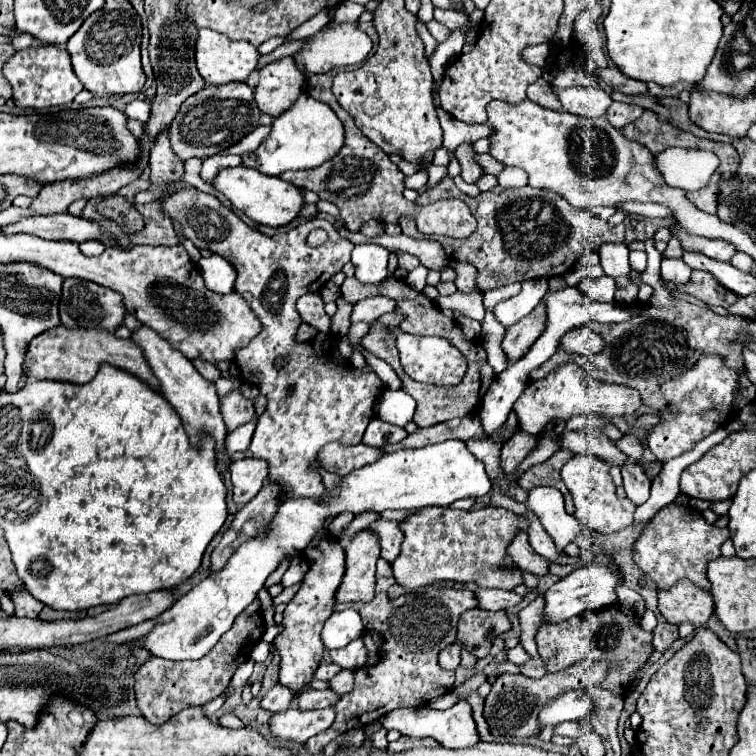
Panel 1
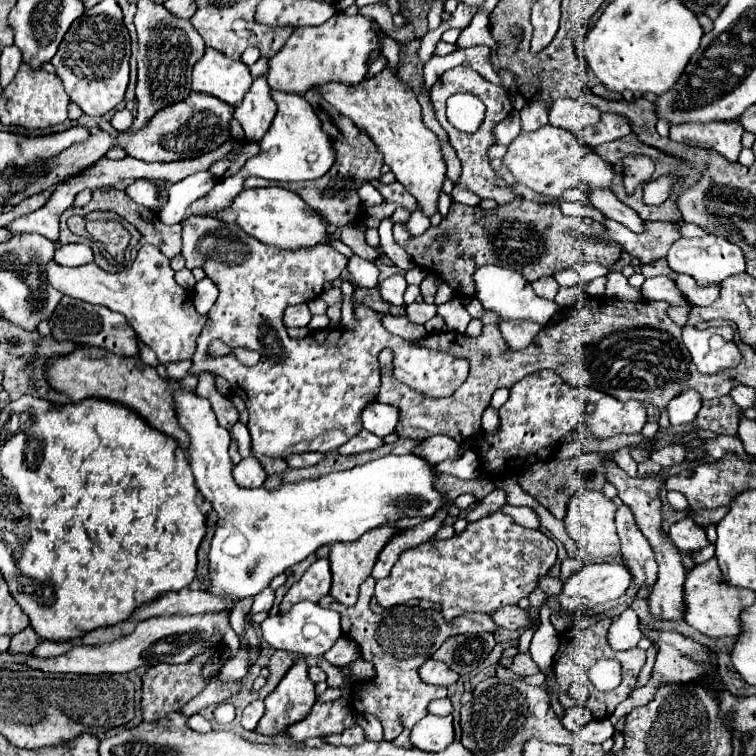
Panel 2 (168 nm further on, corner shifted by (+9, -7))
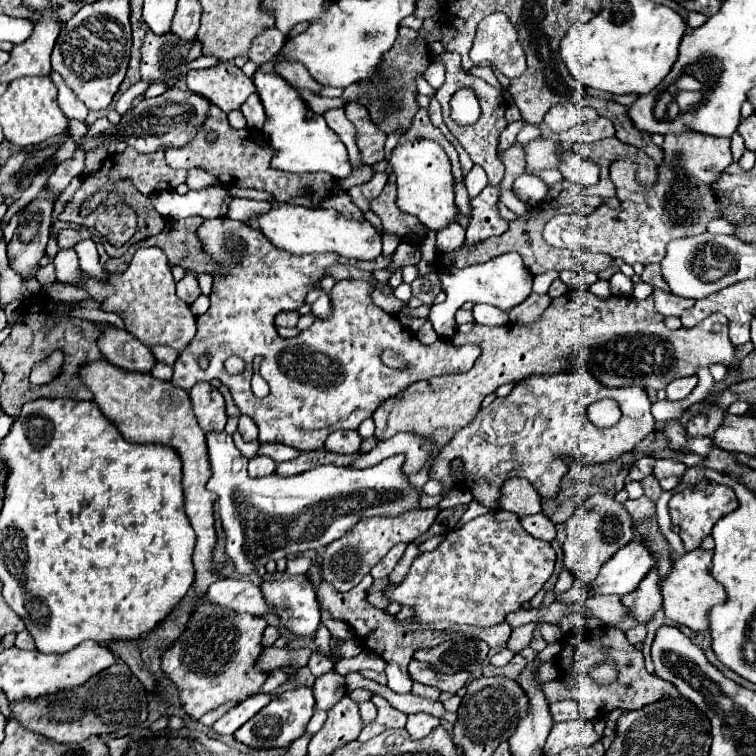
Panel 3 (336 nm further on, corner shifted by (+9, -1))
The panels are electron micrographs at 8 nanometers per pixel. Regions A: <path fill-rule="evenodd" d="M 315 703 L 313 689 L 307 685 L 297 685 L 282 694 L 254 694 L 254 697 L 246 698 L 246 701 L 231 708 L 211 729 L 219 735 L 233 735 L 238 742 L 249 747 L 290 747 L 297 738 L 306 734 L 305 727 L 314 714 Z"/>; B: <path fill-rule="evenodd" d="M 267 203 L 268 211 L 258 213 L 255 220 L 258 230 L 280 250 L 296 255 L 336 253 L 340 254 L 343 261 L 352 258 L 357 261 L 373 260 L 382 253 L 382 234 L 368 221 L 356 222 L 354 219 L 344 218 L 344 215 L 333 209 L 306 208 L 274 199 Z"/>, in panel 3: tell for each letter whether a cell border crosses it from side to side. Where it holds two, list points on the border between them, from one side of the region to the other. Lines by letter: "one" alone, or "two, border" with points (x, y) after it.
A: two, border (274, 695), (269, 703), (261, 707), (231, 734)
B: one

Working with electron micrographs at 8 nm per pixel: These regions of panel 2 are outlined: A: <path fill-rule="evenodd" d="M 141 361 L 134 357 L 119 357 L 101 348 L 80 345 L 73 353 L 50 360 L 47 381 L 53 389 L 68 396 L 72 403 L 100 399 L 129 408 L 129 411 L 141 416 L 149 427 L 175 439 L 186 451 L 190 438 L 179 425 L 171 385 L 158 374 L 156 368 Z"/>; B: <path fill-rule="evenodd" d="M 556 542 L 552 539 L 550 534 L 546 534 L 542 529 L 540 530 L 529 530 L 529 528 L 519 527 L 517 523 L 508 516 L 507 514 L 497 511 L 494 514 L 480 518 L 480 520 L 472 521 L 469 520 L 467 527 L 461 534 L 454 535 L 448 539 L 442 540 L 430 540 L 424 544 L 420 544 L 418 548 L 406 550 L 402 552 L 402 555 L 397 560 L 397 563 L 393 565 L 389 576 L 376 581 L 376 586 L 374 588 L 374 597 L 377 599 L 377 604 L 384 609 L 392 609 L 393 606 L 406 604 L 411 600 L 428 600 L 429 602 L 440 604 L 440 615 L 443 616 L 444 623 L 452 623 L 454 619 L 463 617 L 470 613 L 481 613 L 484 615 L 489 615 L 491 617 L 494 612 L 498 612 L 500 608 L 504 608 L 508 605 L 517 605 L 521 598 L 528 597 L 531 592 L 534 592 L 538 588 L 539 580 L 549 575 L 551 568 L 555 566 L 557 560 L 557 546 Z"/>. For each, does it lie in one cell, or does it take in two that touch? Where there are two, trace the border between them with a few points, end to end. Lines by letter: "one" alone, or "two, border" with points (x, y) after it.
A: one
B: one

